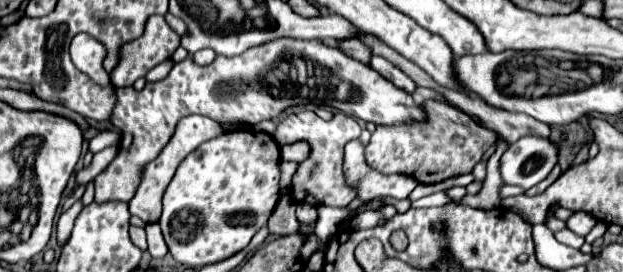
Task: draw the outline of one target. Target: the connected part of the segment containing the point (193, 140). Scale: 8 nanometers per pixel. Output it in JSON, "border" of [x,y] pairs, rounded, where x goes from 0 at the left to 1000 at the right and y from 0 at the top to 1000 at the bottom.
{"border":[[[316,419],[291,434],[287,456],[284,456],[284,478],[278,493],[278,507],[271,515],[271,529],[255,559],[255,574],[246,596],[236,603],[233,640],[230,640],[230,662],[226,662],[226,684],[220,691],[220,721],[207,743],[207,779],[213,794],[223,794],[233,816],[252,816],[258,801],[258,721],[265,713],[265,684],[271,684],[271,662],[278,662],[278,647],[284,632],[284,610],[316,537],[323,537],[326,522],[332,522],[332,515],[352,500],[352,493],[358,493],[358,478],[355,478],[355,463],[345,441],[335,441],[335,434],[316,426]]]}

